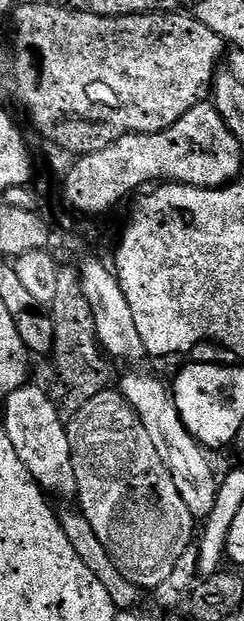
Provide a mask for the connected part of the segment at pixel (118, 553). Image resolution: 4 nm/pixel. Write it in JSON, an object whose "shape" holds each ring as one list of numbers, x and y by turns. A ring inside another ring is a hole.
{"shape":[[116,388,98,392,98,396,94,396,86,408,79,410,67,427,74,476,78,476,76,495,80,513,90,520,90,528,94,528,98,540,102,540,102,548,106,548,110,560,114,560,118,572,122,572,122,576,126,576,126,580,141,591,155,591,156,586,168,579,170,572,174,572,174,564,178,564,178,560,182,560,184,553,193,545,194,519,190,508,186,508,186,500,182,500,178,488,174,488,170,472,162,464,158,452,154,452,150,432,142,428,142,420,138,420,134,408]]}

